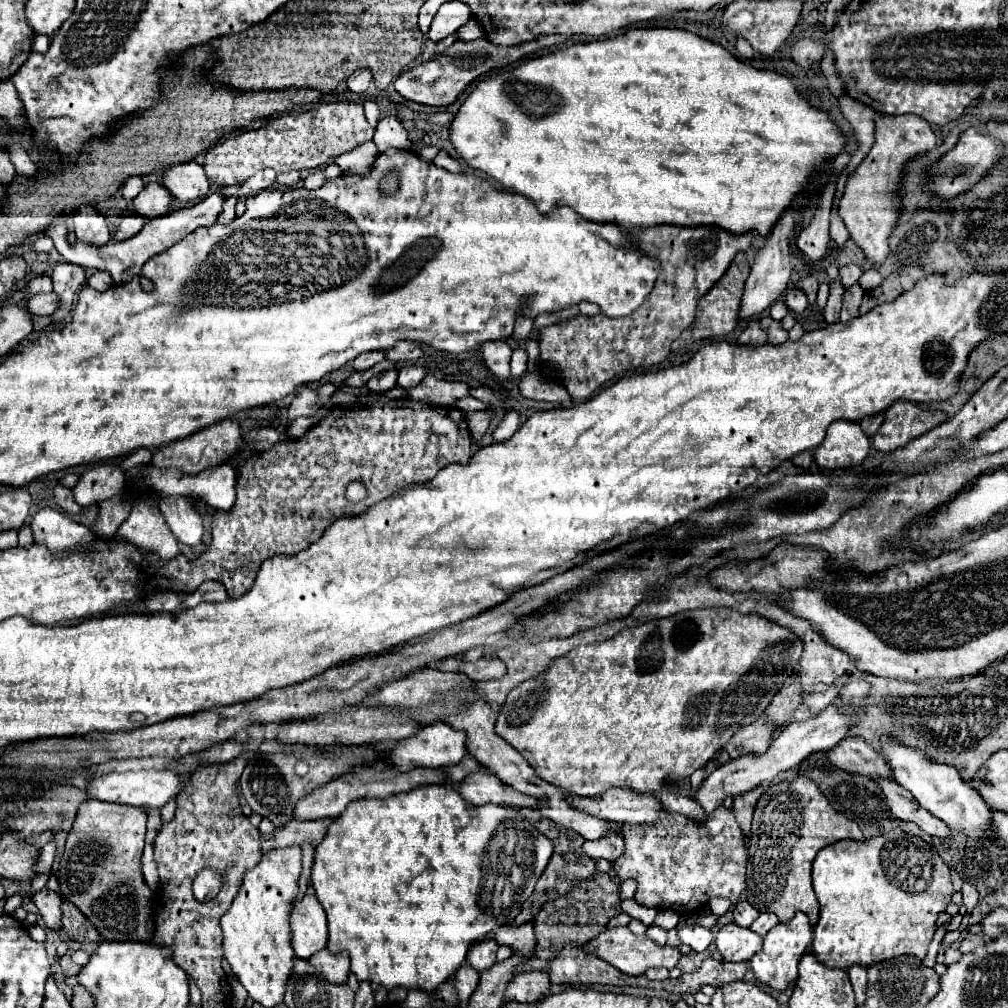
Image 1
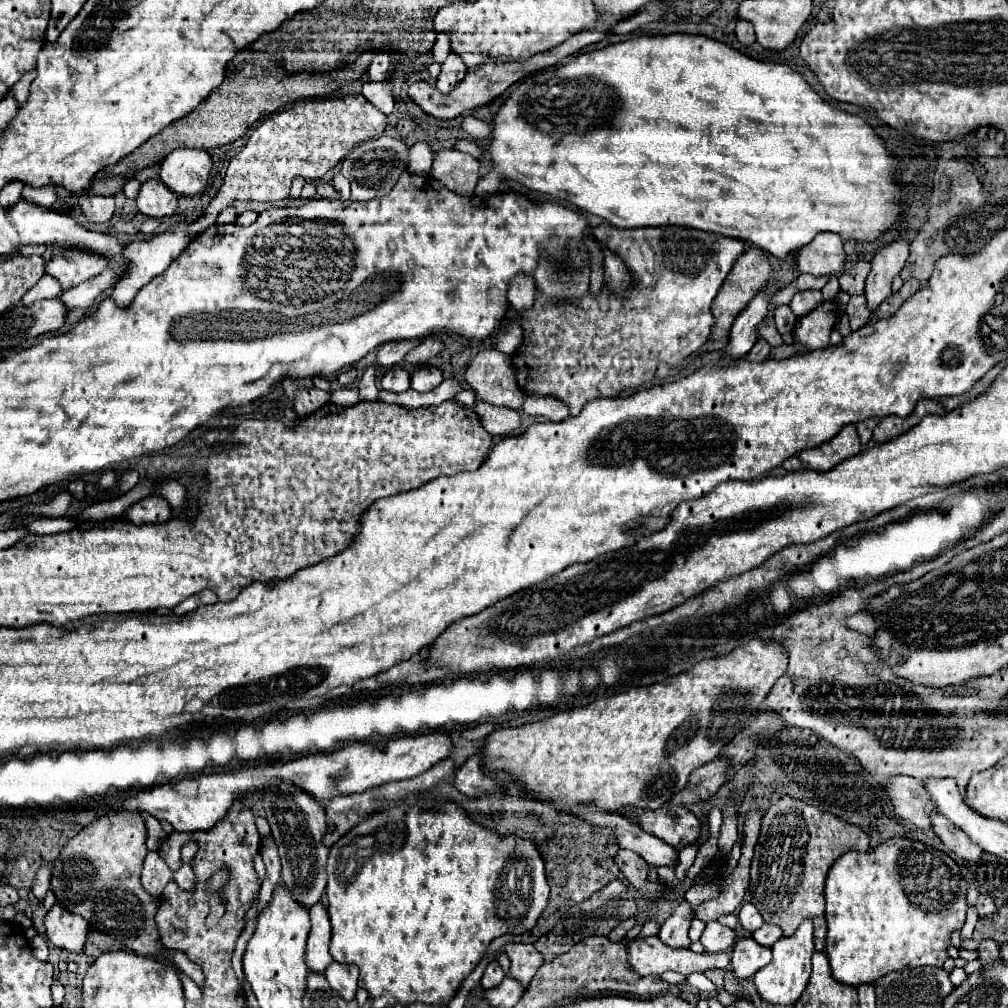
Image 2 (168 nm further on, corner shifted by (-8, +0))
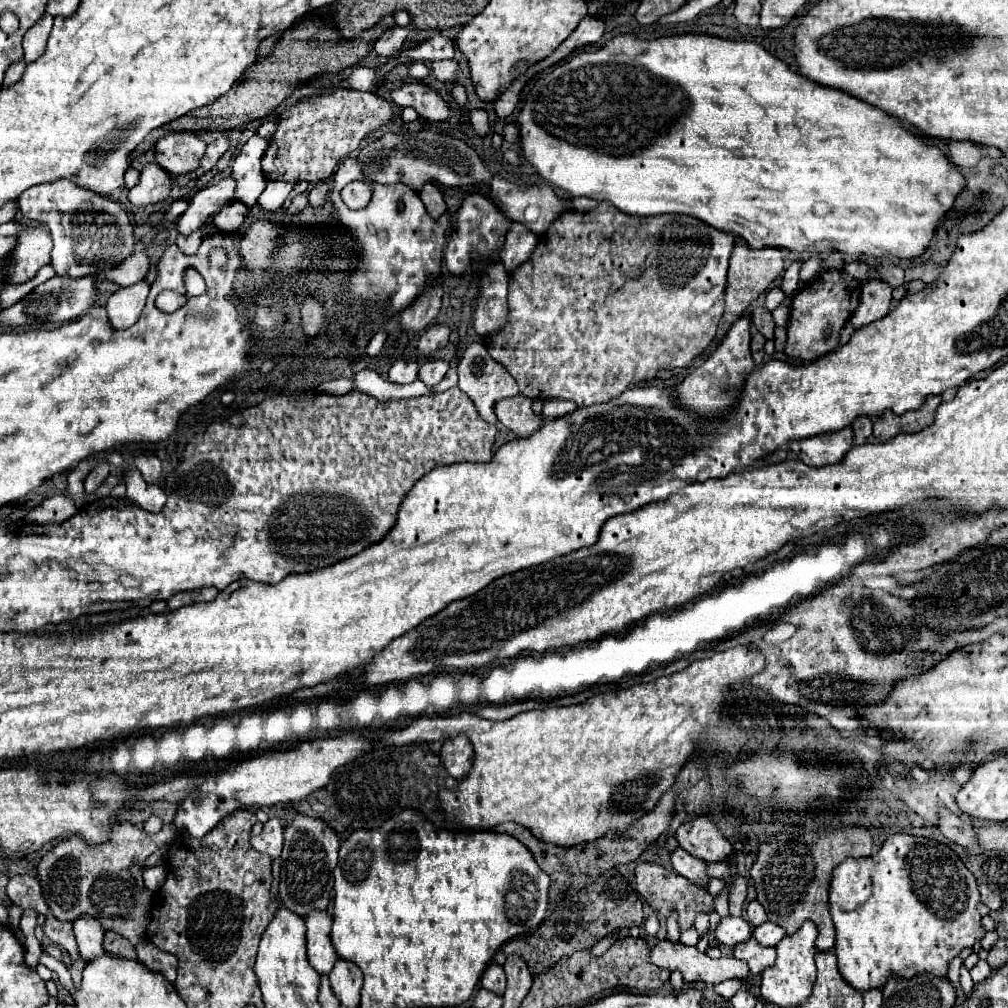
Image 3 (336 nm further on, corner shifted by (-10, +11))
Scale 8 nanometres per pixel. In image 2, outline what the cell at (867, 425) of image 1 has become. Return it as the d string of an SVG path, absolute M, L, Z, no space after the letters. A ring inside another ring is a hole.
M868 418L868 420L862 420L856 424L856 430L858 430L858 438L860 442L866 446L870 440L872 440L872 430L876 428L878 424L878 418Z

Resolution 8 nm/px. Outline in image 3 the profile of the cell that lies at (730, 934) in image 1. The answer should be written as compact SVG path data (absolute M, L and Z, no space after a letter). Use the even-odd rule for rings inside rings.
M752 937L752 939L748 939L744 943L738 943L734 947L734 957L744 961L750 967L752 975L760 975L766 967L770 967L774 963L776 951L774 951L774 947L762 947Z

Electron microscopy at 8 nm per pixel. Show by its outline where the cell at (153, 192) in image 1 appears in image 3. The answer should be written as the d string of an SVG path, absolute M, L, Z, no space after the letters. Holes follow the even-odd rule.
M148 163L140 173L138 185L130 189L128 199L136 207L156 205L170 197L170 189L172 189L170 175L166 175L166 171L162 171L162 167L158 167L156 163Z

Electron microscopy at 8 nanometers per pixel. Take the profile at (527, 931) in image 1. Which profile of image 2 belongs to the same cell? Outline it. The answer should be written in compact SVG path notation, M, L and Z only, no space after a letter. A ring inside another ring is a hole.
M508 944L504 946L504 952L510 958L508 976L528 988L532 976L542 966L542 954L532 944Z

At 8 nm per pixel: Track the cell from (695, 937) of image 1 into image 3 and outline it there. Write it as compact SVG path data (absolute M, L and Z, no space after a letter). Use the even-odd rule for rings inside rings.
M728 915L728 917L720 919L714 935L716 935L718 943L734 947L734 945L738 945L742 941L748 941L752 937L752 929L750 929L750 923L744 921L742 917Z

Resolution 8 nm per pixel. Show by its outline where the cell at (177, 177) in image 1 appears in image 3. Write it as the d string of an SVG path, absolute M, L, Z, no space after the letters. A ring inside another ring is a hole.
M170 133L162 137L156 147L156 163L172 177L192 173L204 157L206 143L194 133Z

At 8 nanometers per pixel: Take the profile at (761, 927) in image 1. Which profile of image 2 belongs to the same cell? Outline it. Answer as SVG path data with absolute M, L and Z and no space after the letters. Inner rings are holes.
M764 924L760 930L756 930L752 934L752 938L760 944L760 946L766 946L766 948L772 948L776 940L782 938L782 930L774 924Z

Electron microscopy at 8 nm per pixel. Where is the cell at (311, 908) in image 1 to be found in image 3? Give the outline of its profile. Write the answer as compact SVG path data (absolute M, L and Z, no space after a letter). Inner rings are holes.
M310 911L310 915L306 917L306 927L308 961L318 973L328 973L338 959L338 953L330 939L332 917L328 915L328 911Z

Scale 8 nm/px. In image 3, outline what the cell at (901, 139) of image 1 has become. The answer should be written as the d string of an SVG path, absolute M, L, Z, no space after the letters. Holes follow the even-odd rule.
M870 279L862 285L862 293L860 293L860 305L856 309L856 313L852 315L850 323L854 327L862 327L868 325L880 317L884 317L890 309L890 299L892 299L892 287L882 281L882 279Z

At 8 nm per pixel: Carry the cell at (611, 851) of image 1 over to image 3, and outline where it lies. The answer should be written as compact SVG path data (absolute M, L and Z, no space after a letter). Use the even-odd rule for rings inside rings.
M642 861L642 863L638 863L638 867L636 867L634 873L636 873L636 889L638 889L638 893L646 899L646 903L648 903L652 909L660 911L662 915L668 915L670 909L678 909L680 929L692 927L692 925L694 925L694 917L696 917L698 911L706 911L706 913L708 913L708 911L714 909L714 905L712 905L712 895L710 895L706 889L698 887L696 883L684 879L682 875L678 875L678 873L674 873L674 871L664 869L662 865Z

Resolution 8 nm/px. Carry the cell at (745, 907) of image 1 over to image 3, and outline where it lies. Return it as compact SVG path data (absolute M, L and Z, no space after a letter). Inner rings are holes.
M750 901L750 903L748 903L748 907L746 907L746 919L748 919L748 923L750 923L750 925L758 927L758 925L760 925L760 923L764 923L768 917L766 917L764 907L762 907L758 901Z

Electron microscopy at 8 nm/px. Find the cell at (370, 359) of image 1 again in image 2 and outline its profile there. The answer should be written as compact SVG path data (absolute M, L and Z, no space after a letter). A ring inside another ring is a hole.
M396 340L396 342L386 342L380 346L378 350L378 364L384 368L392 368L394 364L402 362L402 358L408 354L408 350L412 350L416 344L420 344L422 340Z

